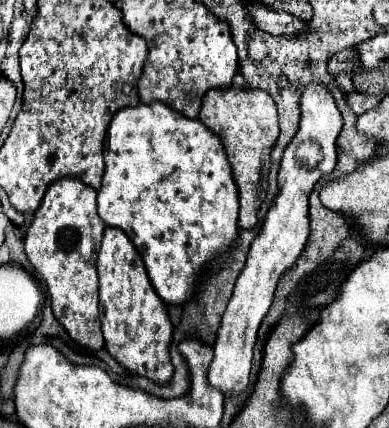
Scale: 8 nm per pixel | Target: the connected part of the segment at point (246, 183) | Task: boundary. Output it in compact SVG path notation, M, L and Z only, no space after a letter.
M212 88L202 98L198 116L212 132L216 132L226 148L228 162L232 166L234 182L240 196L238 226L244 230L254 228L256 212L266 196L266 178L270 170L270 150L278 138L278 116L272 96L258 88Z

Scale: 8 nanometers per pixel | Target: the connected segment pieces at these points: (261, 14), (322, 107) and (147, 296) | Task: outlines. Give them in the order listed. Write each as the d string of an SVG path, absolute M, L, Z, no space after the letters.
M246 4L254 24L262 28L268 34L274 36L298 36L308 32L308 24L286 14L286 12L274 12L266 8L264 4Z
M316 82L308 84L304 88L300 104L300 128L292 138L292 142L286 146L284 156L280 160L278 196L270 206L258 236L250 244L246 266L236 280L232 298L218 328L214 344L214 360L208 368L208 380L214 388L222 390L224 394L240 394L248 386L252 350L256 344L260 322L272 304L272 296L280 276L294 266L308 240L310 234L308 196L314 184L322 176L330 174L336 166L336 138L340 128L342 128L342 114L338 112L332 94L322 84Z
M106 226L96 266L100 276L100 322L106 350L130 372L158 384L166 384L174 372L168 354L172 342L172 322L168 318L166 304L148 280L142 256L120 228Z

